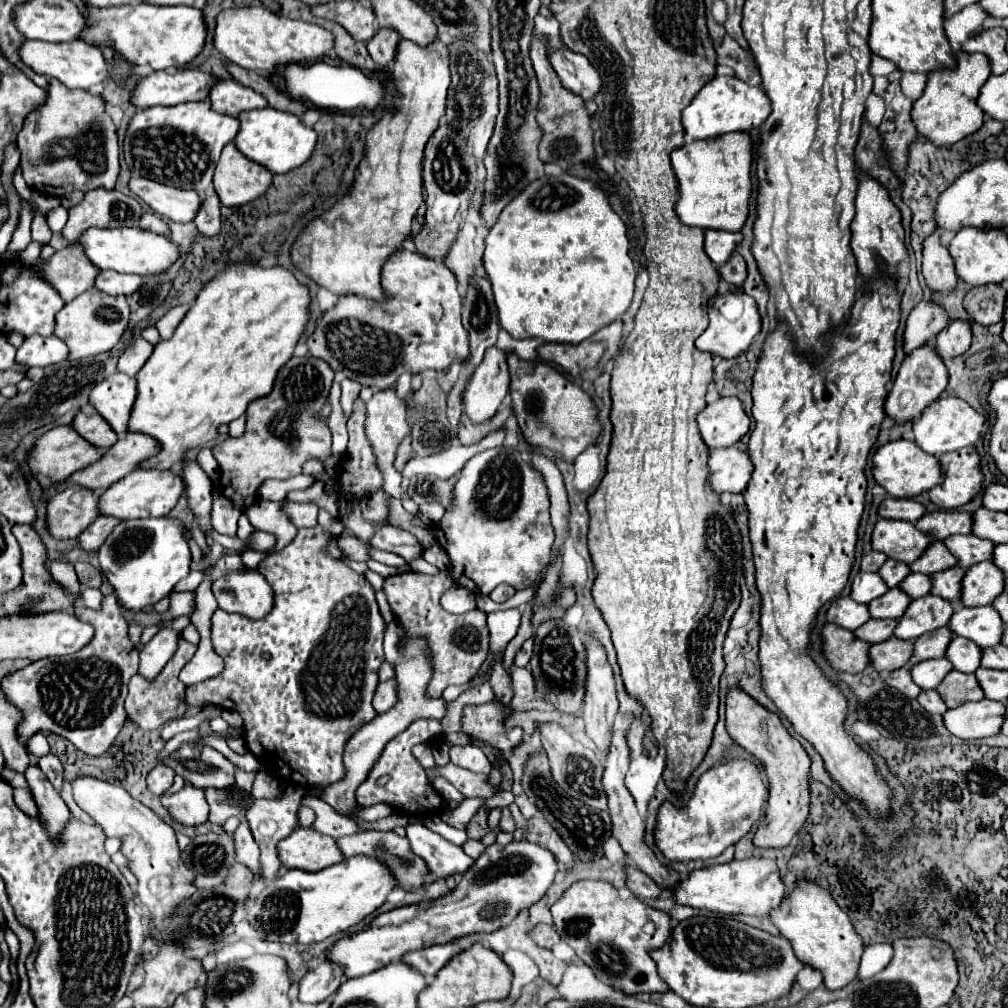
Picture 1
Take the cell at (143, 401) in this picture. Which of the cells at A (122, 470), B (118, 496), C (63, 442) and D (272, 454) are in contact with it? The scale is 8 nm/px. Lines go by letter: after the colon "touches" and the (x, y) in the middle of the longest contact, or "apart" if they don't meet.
A: touches (149, 436)
B: touches (156, 469)
C: apart
D: touches (270, 390)

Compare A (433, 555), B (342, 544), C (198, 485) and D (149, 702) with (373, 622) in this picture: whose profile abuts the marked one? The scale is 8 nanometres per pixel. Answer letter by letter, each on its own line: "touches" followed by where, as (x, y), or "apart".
A: apart
B: touches (329, 543)
C: apart
D: touches (184, 697)

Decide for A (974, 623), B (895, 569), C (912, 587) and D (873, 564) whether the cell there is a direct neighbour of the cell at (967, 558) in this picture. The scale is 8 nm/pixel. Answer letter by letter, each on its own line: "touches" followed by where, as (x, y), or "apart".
A: apart
B: apart
C: apart
D: apart

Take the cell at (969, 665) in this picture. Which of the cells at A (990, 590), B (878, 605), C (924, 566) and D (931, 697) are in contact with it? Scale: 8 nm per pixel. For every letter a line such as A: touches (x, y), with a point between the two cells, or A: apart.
A: apart
B: apart
C: apart
D: apart

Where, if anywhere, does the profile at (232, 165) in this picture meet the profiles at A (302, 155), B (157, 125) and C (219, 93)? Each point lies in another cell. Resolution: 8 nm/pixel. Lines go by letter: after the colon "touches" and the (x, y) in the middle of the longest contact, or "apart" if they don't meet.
A: touches (252, 160)
B: touches (220, 154)
C: apart

